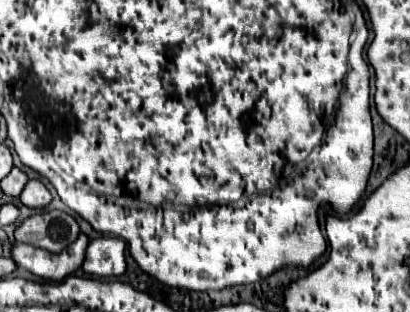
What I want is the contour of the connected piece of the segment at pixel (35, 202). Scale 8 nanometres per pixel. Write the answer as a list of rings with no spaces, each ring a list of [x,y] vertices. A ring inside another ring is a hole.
[[[30,180],[20,194],[20,202],[30,208],[46,208],[52,202],[52,194],[40,180]]]

